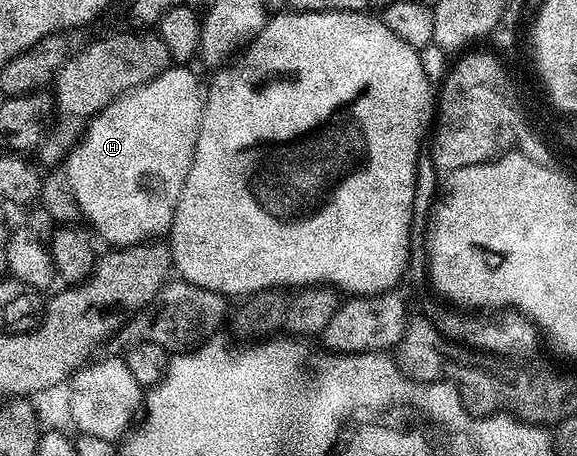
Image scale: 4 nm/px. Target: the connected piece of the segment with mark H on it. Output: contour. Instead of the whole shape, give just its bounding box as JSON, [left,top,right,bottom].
[66,65,206,248]

